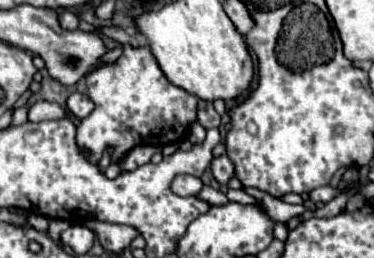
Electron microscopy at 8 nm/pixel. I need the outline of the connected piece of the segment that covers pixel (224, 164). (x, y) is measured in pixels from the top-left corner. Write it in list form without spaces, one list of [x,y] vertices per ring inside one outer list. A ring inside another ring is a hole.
[[[228,155],[214,157],[212,163],[210,163],[210,167],[212,167],[212,173],[214,173],[216,181],[222,183],[222,185],[226,185],[230,177],[234,177],[234,167],[232,167],[232,161],[228,159]]]

